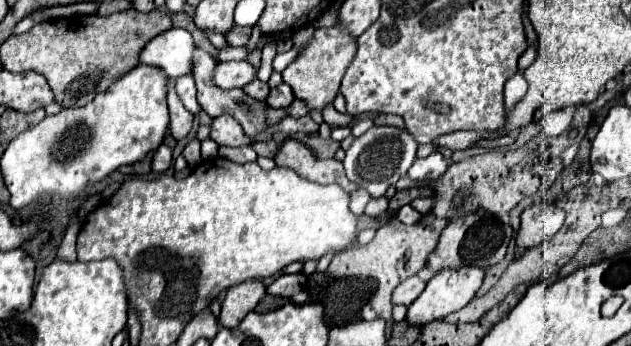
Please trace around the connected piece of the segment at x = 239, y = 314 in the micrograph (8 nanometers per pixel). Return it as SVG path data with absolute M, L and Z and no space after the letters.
M261 280L243 282L239 286L233 286L227 290L227 296L221 306L219 322L225 328L235 328L241 324L241 320L259 304L259 300L265 296L265 286Z

